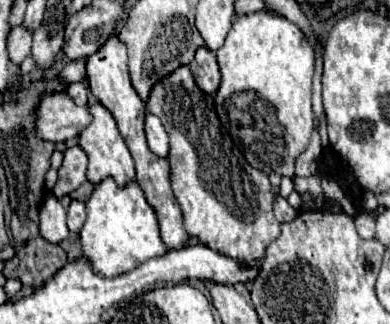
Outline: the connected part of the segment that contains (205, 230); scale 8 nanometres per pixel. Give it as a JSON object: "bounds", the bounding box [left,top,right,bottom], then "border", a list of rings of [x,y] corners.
{"bounds":[146,66,280,262],"border":[[[180,66],[170,76],[160,80],[146,102],[150,114],[158,116],[170,138],[170,180],[174,196],[184,214],[184,228],[190,236],[196,236],[202,244],[238,258],[242,262],[262,260],[270,242],[274,242],[280,234],[280,222],[274,216],[274,200],[276,194],[270,188],[270,180],[264,172],[252,168],[242,152],[234,146],[226,128],[220,124],[214,96],[200,92],[196,82],[192,80],[192,72],[188,66]]]}

